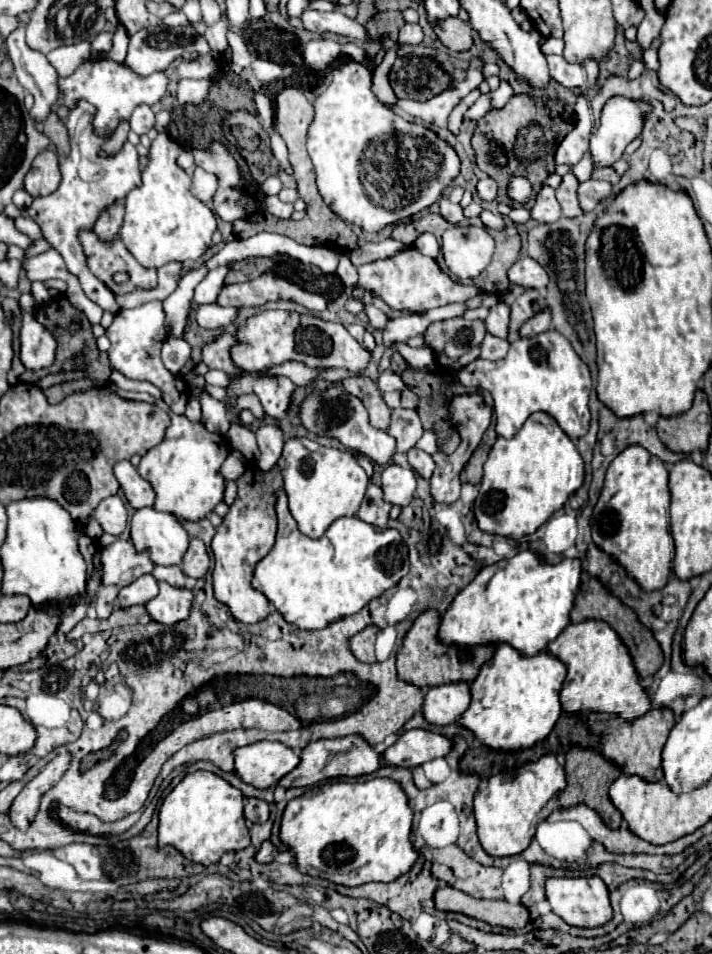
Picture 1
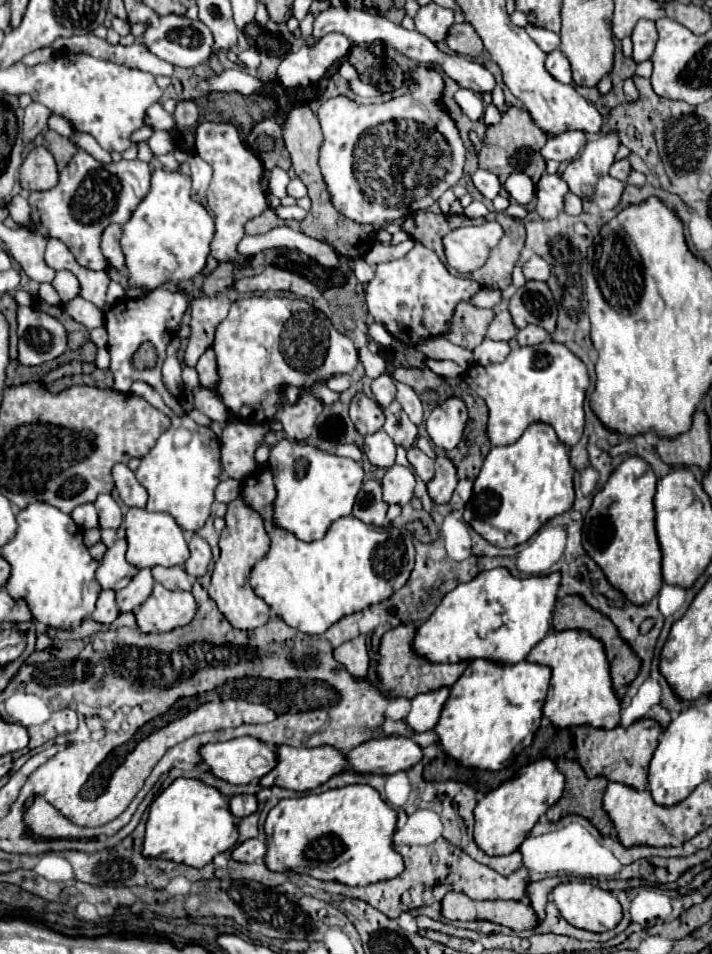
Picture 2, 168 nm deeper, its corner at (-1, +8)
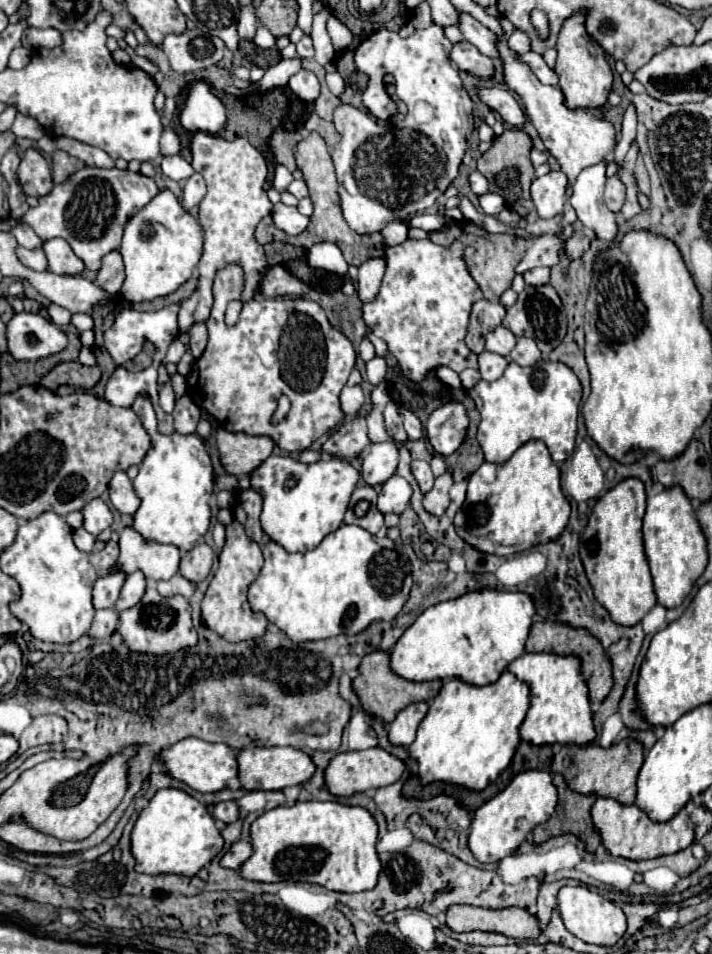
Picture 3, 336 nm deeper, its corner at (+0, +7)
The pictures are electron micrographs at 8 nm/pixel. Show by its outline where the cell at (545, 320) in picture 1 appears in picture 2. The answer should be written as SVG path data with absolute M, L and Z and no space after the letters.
M526 325L524 329L518 331L516 339L520 345L538 345L540 341L548 341L550 333L546 329L542 329L540 325Z

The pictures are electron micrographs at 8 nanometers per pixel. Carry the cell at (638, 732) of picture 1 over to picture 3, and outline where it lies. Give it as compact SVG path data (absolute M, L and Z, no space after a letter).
M625 738L609 748L593 746L561 746L555 750L551 772L557 772L565 778L567 786L577 794L595 794L601 798L613 798L619 804L635 802L635 782L643 764L643 746L631 738Z

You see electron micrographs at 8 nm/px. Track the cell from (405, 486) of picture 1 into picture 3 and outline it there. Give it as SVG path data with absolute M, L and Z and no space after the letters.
M393 476L389 478L383 486L381 486L381 492L379 492L379 500L377 500L377 508L383 512L383 514L401 514L407 504L409 504L409 498L411 498L411 486L405 478L401 476Z

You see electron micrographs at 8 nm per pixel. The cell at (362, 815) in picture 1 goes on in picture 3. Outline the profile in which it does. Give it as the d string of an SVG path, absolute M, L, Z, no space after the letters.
M297 802L291 808L277 806L267 810L251 824L253 854L239 868L241 878L251 882L309 882L325 886L335 892L365 892L375 888L381 862L375 852L377 822L373 816L357 806L345 806L339 802Z

